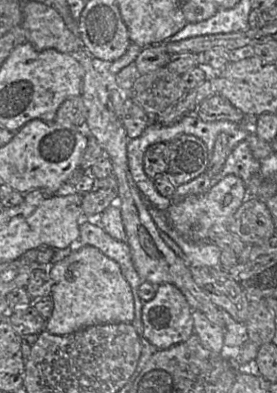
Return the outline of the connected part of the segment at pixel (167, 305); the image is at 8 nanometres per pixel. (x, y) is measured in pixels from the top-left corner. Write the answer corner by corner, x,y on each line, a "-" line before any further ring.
161,283
155,296
142,308
145,337
158,350
186,341
194,333
192,308
184,294
171,283

